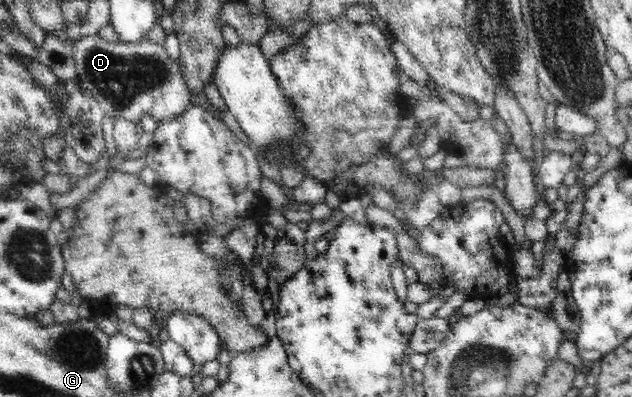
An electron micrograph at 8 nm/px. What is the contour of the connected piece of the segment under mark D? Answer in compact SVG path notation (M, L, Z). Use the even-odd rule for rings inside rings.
M86 35L74 41L74 50L71 51L71 60L78 69L78 77L75 83L80 84L96 97L105 115L114 120L124 118L129 122L138 122L145 114L153 117L155 122L174 119L182 114L190 106L193 92L186 84L176 59L168 57L165 49L158 44L150 42L147 38L140 42L127 45L118 42L110 42L100 35Z

